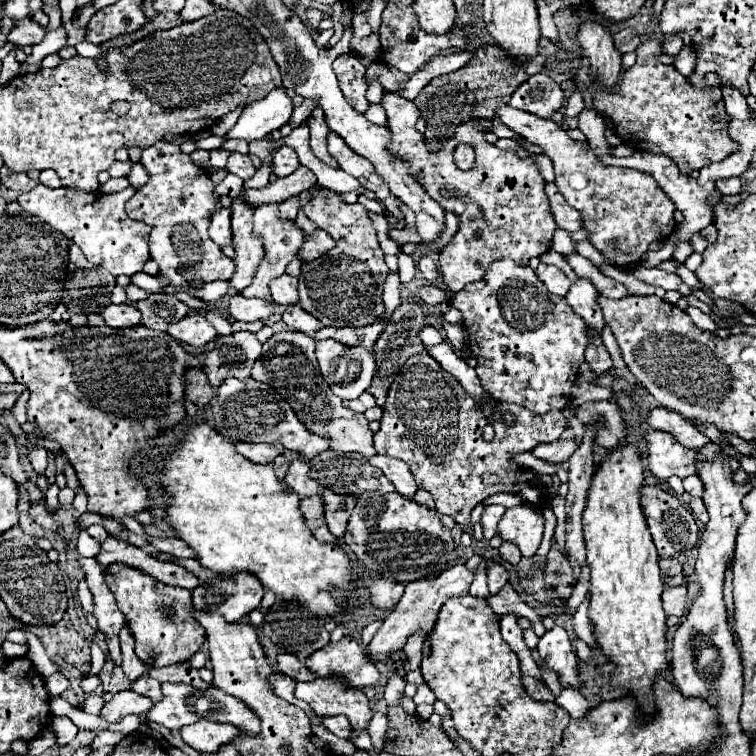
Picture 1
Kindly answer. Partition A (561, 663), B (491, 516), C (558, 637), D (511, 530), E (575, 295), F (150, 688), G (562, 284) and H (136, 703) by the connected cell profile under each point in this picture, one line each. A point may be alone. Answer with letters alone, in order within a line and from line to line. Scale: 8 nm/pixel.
A C
B
D
E
F
G
H

